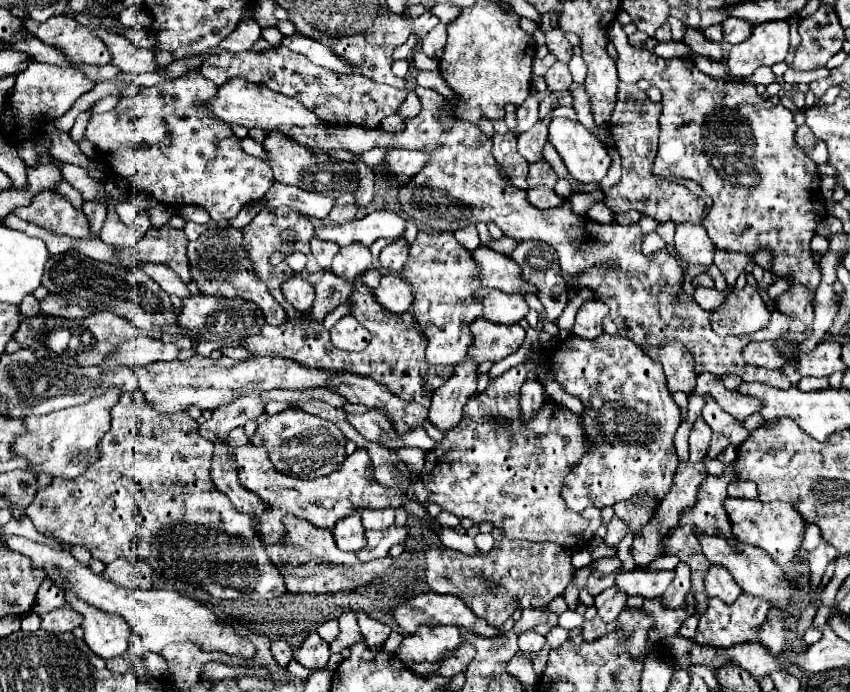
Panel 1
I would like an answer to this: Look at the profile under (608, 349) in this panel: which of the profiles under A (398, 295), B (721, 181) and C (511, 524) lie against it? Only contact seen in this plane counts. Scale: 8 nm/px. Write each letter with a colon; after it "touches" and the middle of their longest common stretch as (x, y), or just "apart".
A: apart
B: apart
C: touches (563, 484)

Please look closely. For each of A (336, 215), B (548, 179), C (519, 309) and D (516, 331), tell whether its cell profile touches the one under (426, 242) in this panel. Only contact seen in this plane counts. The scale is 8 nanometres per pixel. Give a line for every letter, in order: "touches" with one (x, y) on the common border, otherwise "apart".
A: apart
B: apart
C: touches (479, 301)
D: touches (472, 334)

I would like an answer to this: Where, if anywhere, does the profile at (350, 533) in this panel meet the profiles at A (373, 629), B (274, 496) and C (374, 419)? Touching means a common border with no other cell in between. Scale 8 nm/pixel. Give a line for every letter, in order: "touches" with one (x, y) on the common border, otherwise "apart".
A: apart
B: touches (344, 517)
C: apart

